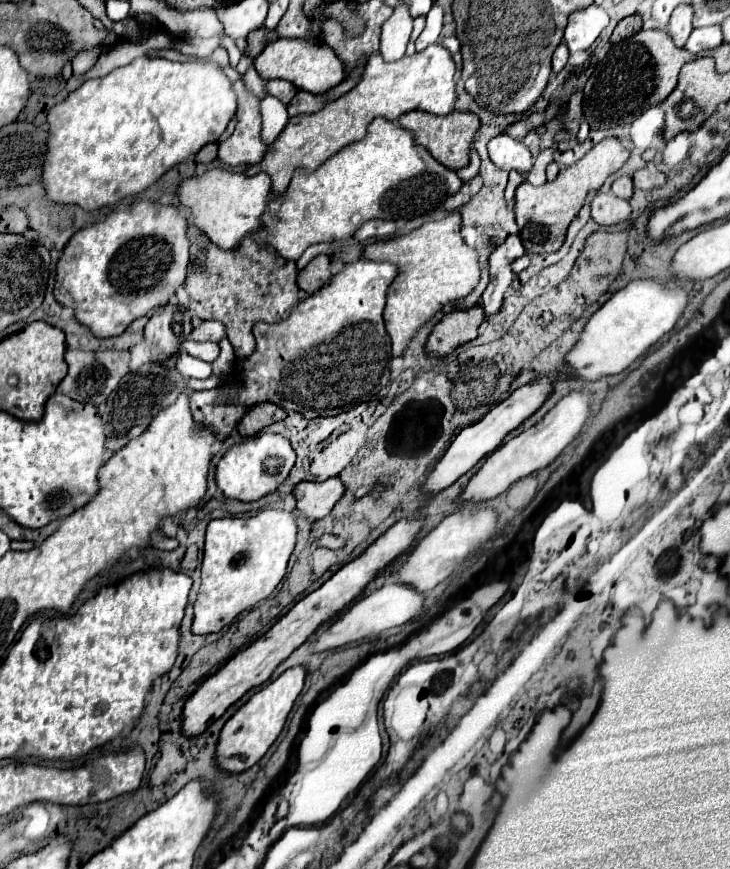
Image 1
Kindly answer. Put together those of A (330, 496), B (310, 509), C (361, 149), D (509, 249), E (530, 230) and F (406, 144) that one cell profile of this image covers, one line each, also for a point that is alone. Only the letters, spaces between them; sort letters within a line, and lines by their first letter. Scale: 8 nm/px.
A B
C F
D
E

